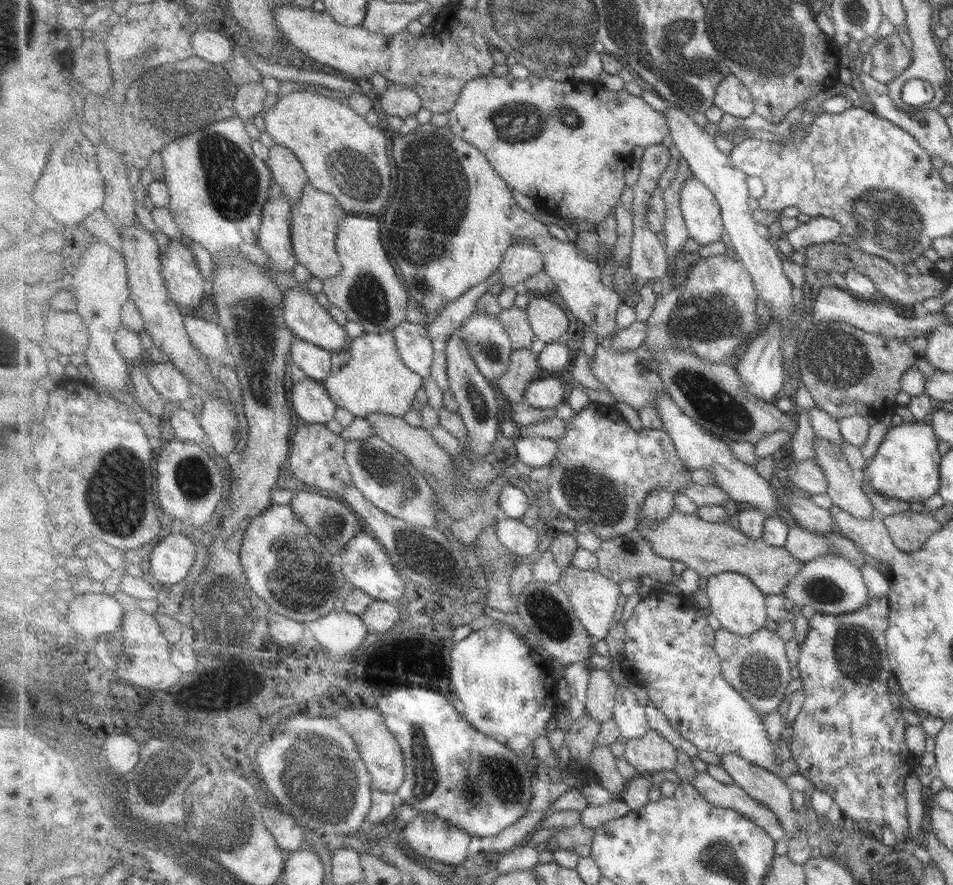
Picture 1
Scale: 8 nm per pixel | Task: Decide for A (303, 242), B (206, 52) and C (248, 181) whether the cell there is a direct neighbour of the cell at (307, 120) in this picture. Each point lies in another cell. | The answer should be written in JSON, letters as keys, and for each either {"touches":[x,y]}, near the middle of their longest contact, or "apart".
{"A":{"touches":[332,196]},"B":"apart","C":"apart"}

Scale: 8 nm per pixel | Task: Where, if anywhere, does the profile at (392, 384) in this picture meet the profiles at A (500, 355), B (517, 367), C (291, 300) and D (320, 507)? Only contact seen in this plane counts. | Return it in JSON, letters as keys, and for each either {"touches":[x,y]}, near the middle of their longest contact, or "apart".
{"A":"apart","B":"apart","C":{"touches":[342,350]},"D":"apart"}

